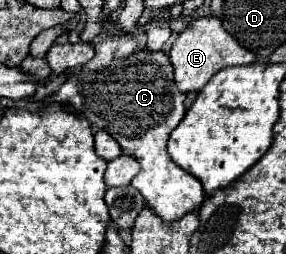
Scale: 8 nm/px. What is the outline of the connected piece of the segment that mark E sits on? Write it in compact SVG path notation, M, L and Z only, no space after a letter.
M213 16L191 20L189 26L173 42L169 58L171 58L171 66L175 74L175 86L183 94L201 92L201 88L211 80L211 76L215 76L223 68L245 66L255 62L255 54L239 46L237 40L231 34L227 34L227 30L221 26L219 18L213 18Z

